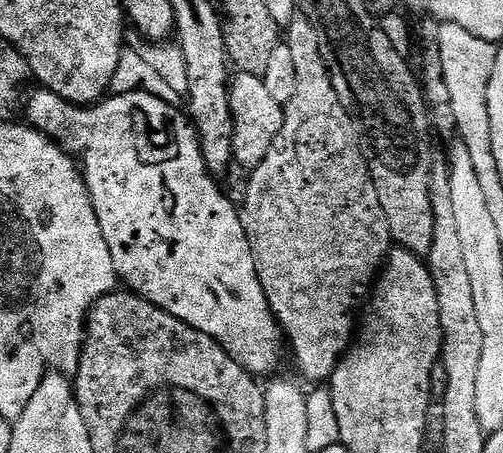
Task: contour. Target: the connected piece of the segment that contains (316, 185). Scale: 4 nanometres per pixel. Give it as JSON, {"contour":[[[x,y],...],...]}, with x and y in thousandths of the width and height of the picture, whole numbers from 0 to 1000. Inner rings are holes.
{"contour":[[[586,35],[563,66],[563,99],[579,106],[579,126],[586,141],[588,192],[586,212],[565,234],[567,263],[559,289],[535,327],[523,355],[493,386],[495,404],[487,411],[487,448],[477,448],[475,470],[479,492],[491,512],[491,539],[499,539],[499,565],[507,574],[507,600],[519,620],[523,645],[535,664],[543,695],[551,700],[551,717],[559,722],[571,764],[583,770],[583,790],[590,797],[590,817],[622,848],[646,848],[660,834],[666,812],[678,801],[688,773],[694,770],[706,746],[706,702],[694,691],[716,678],[736,656],[746,629],[744,616],[767,570],[777,558],[777,528],[769,503],[769,477],[761,477],[761,459],[753,450],[753,433],[746,424],[746,406],[734,386],[734,366],[718,340],[718,313],[710,307],[710,287],[690,256],[690,238],[674,221],[674,203],[666,203],[666,185],[658,185],[658,168],[650,141],[642,132],[642,115],[634,115],[634,77],[626,62],[618,62],[618,44]]]}

